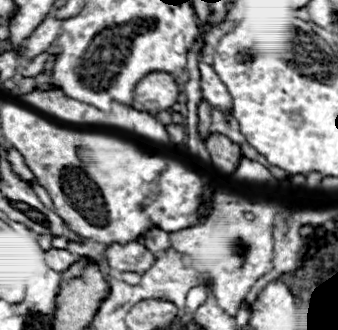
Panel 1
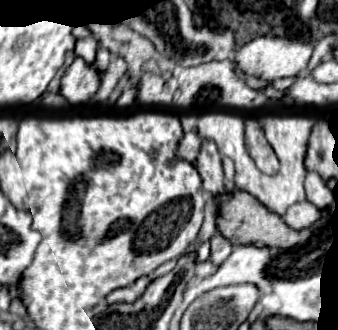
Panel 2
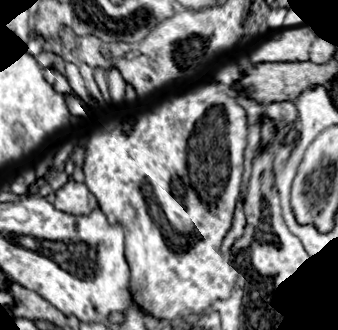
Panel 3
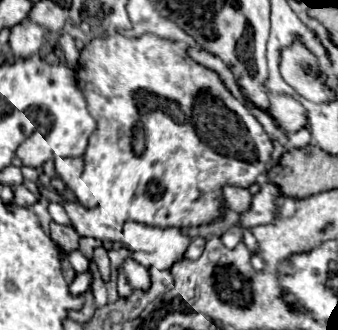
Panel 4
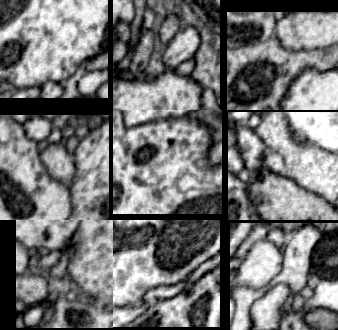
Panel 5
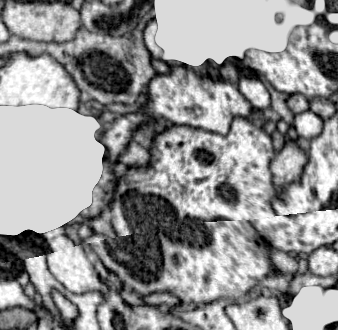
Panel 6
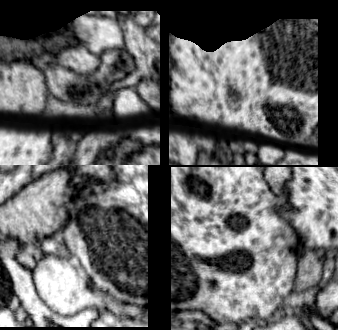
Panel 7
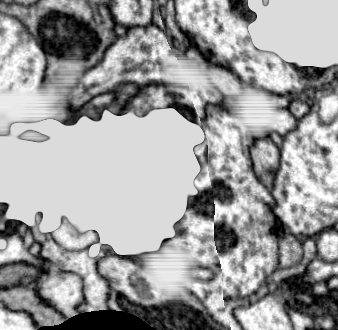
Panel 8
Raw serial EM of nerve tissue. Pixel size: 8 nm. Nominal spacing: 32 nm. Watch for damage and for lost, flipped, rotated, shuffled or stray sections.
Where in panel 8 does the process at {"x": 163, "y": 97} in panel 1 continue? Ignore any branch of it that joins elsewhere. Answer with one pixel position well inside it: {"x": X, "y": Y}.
{"x": 264, "y": 153}

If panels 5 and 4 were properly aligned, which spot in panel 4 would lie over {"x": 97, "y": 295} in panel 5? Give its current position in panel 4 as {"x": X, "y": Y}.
{"x": 108, "y": 39}

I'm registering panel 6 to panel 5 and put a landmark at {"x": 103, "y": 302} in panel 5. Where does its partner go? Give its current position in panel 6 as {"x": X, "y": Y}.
{"x": 236, "y": 297}

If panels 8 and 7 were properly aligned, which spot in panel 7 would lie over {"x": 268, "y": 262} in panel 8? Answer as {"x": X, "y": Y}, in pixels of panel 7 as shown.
{"x": 285, "y": 283}

